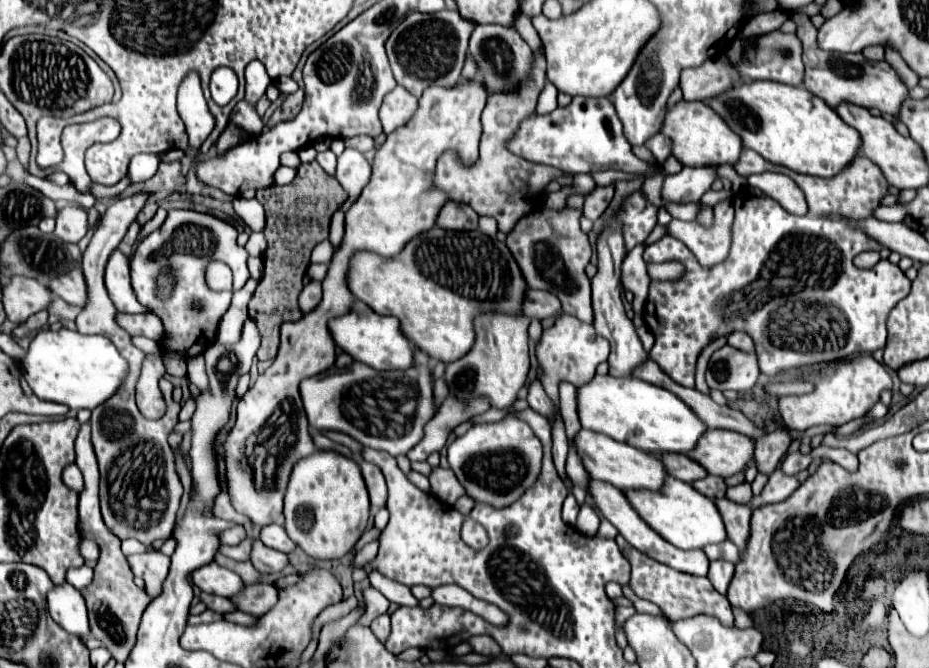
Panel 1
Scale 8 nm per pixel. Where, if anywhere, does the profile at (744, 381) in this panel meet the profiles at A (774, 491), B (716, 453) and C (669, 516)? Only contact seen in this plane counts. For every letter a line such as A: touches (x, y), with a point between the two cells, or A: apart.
A: apart
B: apart
C: apart

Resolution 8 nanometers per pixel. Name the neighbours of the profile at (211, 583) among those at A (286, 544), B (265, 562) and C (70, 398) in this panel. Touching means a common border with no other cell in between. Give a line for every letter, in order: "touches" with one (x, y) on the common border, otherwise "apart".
A: apart
B: apart
C: apart

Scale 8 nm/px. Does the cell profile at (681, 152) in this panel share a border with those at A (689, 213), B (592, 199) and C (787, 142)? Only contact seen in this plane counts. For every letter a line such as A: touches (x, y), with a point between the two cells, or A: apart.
A: apart
B: apart
C: touches (726, 123)

